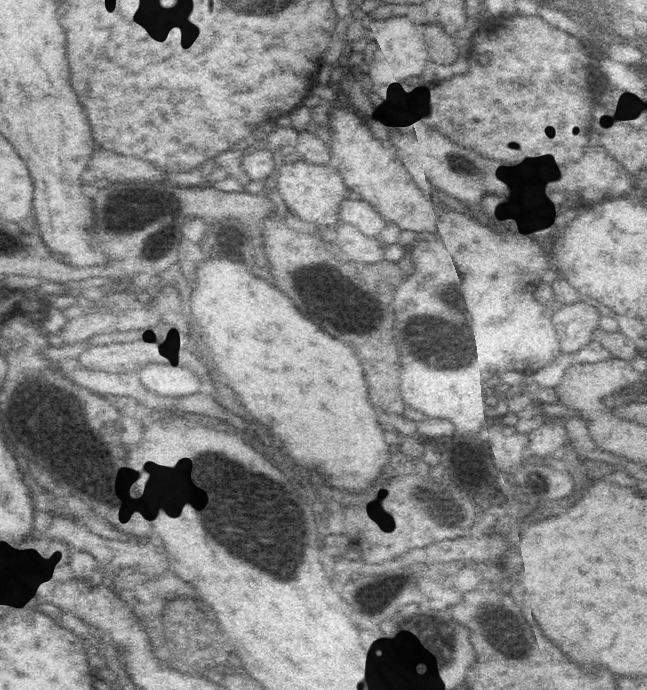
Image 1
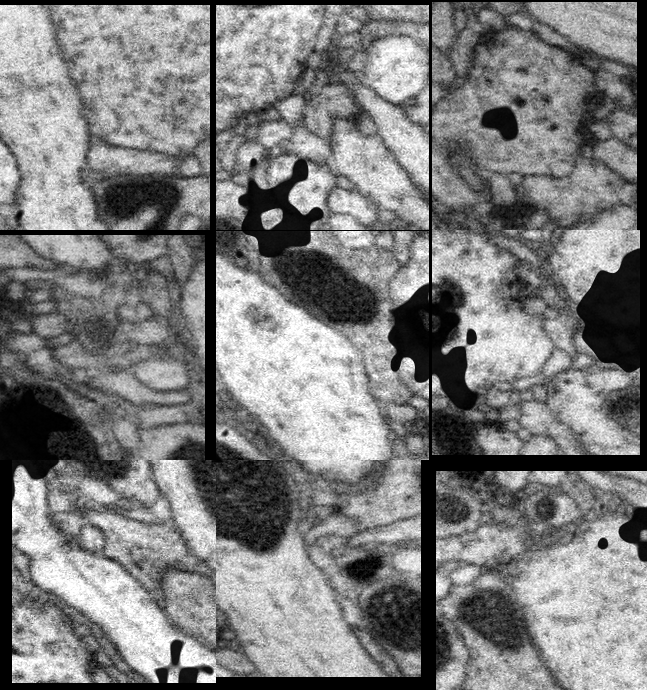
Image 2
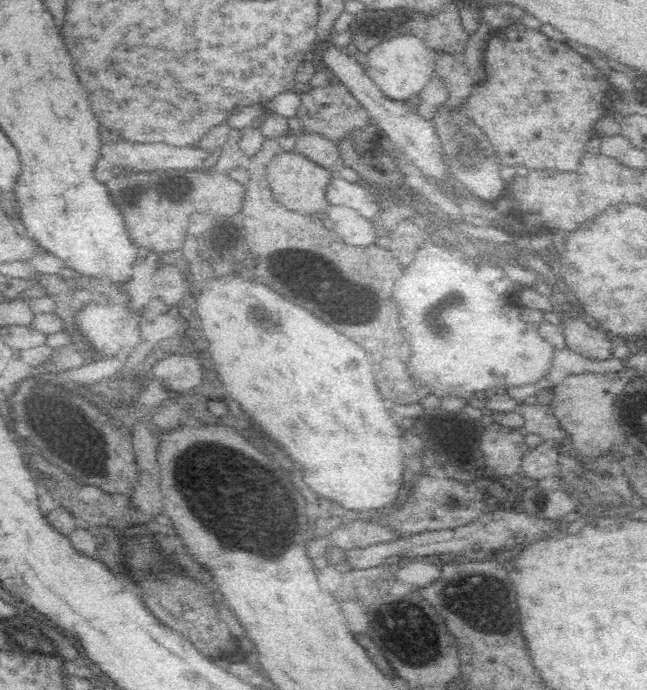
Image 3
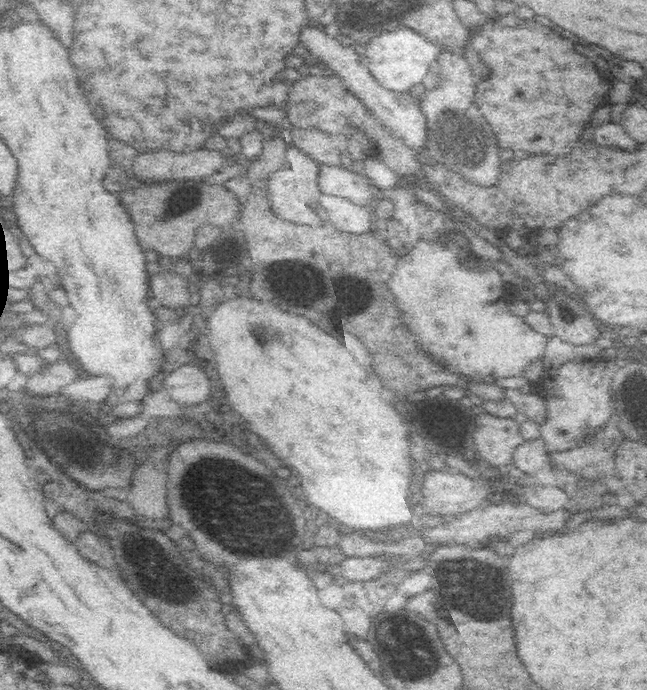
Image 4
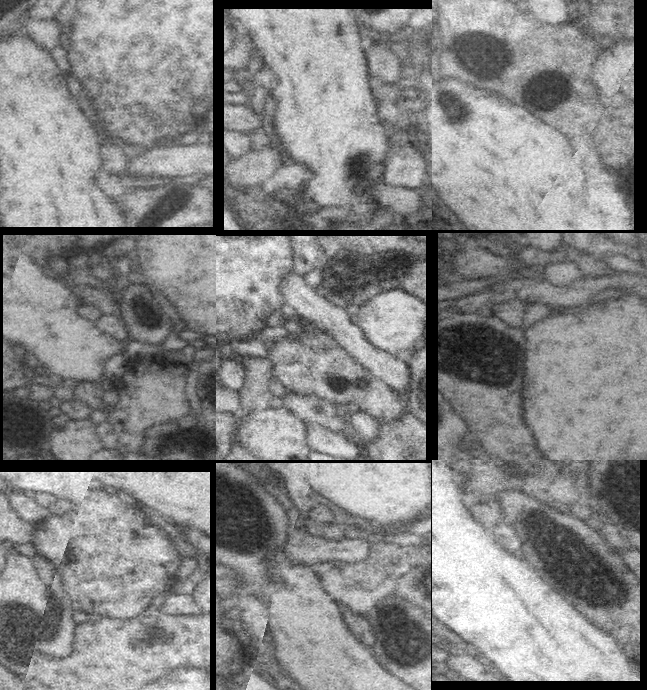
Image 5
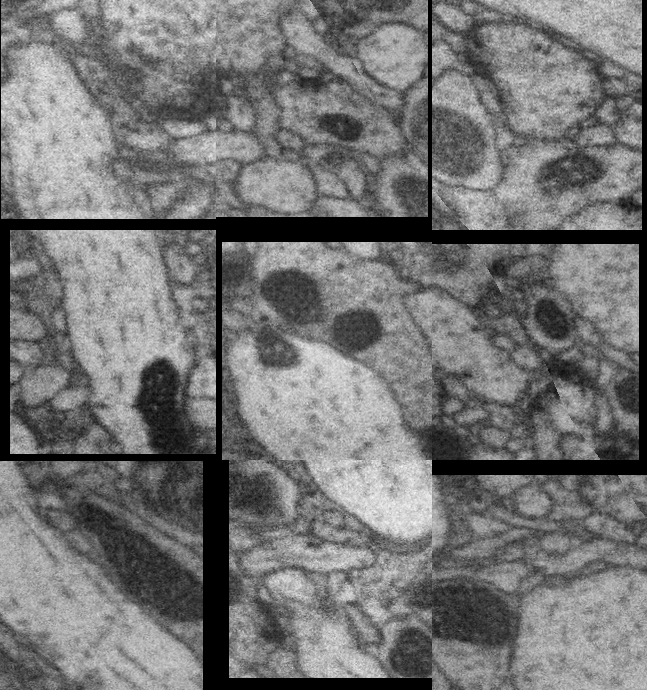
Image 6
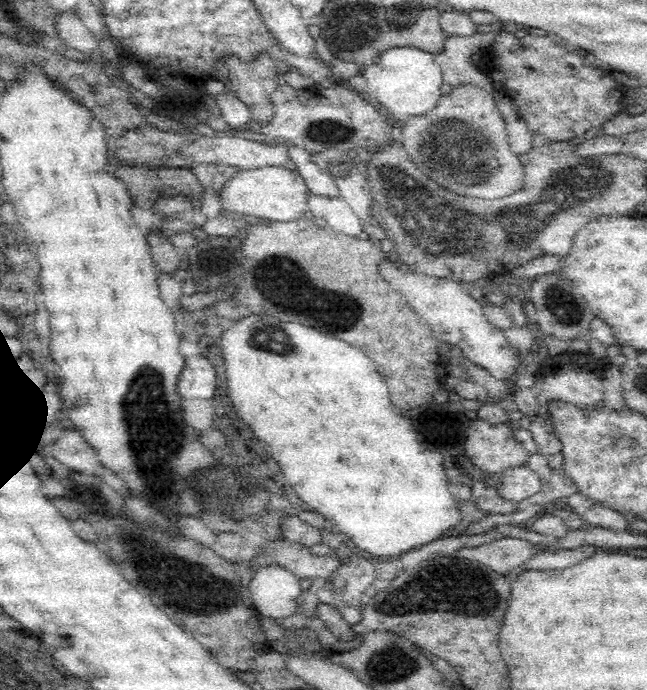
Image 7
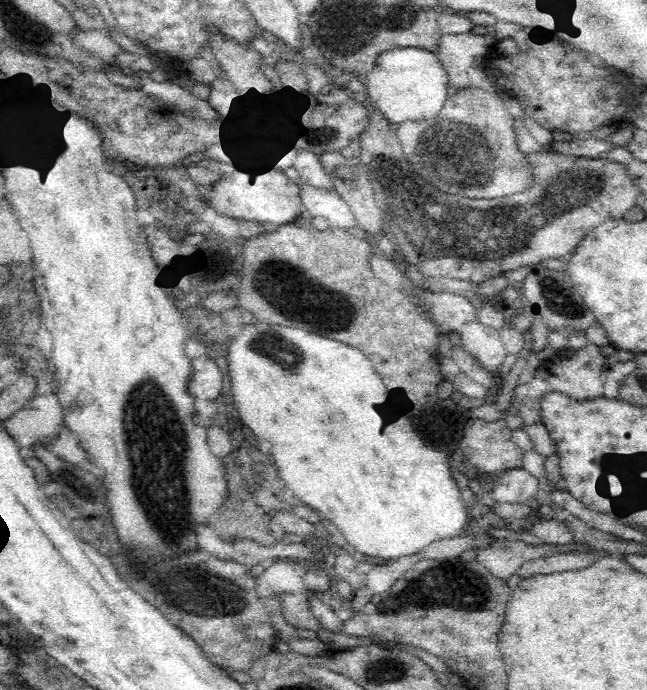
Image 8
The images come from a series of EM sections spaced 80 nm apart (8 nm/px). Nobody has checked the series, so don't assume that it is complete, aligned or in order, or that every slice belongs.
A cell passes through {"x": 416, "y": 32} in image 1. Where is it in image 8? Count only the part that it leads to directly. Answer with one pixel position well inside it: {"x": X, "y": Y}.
{"x": 407, "y": 84}

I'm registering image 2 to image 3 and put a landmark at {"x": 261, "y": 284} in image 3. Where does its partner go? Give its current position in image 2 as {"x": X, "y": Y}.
{"x": 259, "y": 285}

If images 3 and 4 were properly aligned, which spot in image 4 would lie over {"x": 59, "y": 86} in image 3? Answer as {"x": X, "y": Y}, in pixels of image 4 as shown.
{"x": 63, "y": 96}

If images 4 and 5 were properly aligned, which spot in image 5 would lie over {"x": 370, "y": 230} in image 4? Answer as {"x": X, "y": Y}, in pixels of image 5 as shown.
{"x": 571, "y": 22}

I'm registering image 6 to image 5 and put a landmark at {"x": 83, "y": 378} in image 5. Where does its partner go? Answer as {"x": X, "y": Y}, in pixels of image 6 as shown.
{"x": 505, "y": 408}

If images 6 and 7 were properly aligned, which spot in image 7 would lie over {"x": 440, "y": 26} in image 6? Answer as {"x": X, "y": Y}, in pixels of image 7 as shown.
{"x": 452, "y": 35}

